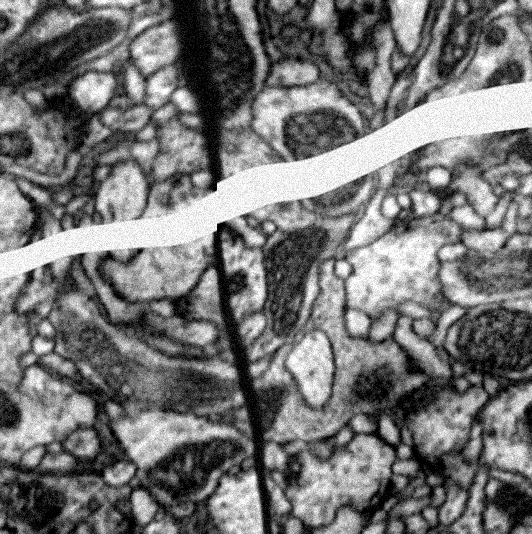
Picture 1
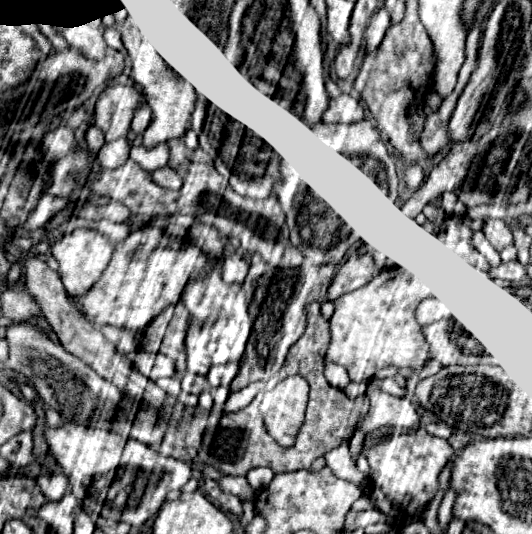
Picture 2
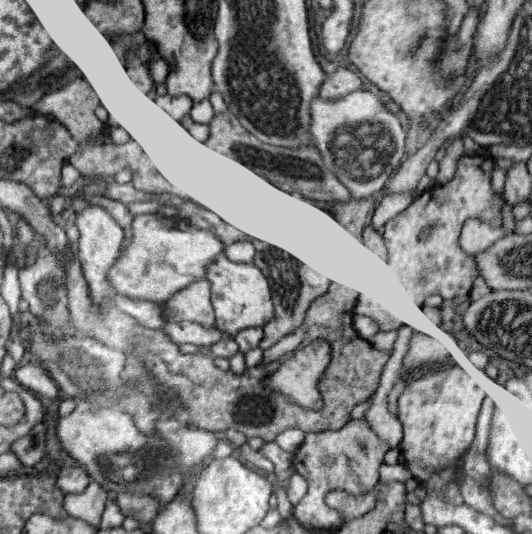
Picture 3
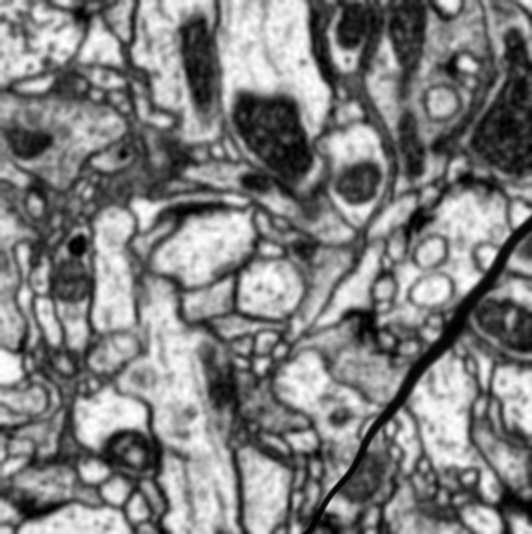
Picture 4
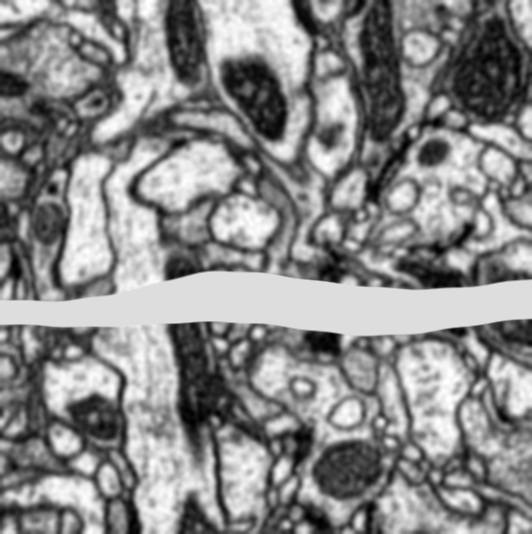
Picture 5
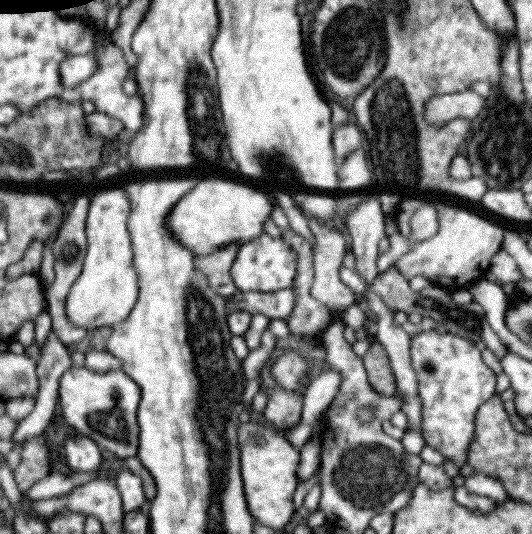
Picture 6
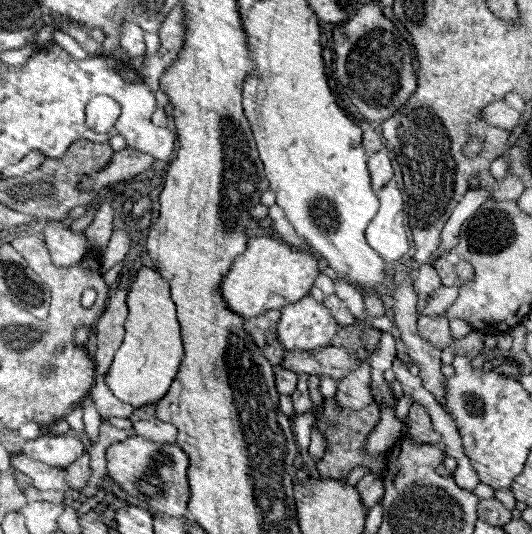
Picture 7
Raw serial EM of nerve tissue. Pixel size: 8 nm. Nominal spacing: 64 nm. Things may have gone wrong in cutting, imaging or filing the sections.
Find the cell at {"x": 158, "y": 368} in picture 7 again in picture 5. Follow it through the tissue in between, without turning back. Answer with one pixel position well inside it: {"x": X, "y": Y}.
{"x": 86, "y": 254}

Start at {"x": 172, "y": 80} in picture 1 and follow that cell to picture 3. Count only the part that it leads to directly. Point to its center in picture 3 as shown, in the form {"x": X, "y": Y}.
{"x": 119, "y": 135}

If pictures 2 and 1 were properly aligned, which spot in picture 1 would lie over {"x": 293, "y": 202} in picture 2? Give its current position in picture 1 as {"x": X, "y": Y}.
{"x": 285, "y": 140}

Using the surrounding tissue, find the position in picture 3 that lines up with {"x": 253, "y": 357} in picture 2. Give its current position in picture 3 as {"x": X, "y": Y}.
{"x": 278, "y": 318}

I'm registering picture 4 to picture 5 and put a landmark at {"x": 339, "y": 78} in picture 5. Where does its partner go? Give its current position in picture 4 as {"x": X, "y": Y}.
{"x": 364, "y": 135}

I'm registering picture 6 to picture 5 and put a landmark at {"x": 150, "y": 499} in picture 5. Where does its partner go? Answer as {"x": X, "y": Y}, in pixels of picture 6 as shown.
{"x": 171, "y": 506}

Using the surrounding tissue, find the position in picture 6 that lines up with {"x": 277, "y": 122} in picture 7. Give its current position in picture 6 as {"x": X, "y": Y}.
{"x": 249, "y": 93}

